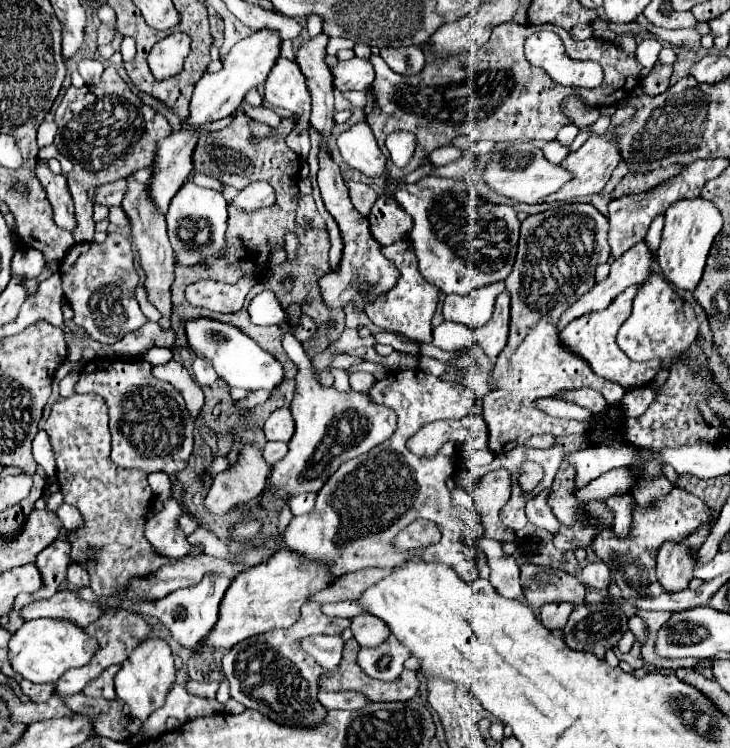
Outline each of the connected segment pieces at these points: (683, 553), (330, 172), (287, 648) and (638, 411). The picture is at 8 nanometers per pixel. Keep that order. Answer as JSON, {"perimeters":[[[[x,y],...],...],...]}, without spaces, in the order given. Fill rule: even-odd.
{"perimeters":[[[[703,525],[693,535],[689,535],[683,543],[665,543],[659,549],[657,557],[657,579],[667,593],[677,593],[687,589],[693,579],[693,557],[689,549],[697,549],[707,539],[711,527]]],[[[323,141],[321,149],[319,149],[319,173],[317,173],[317,181],[319,181],[319,189],[321,189],[321,197],[325,203],[325,209],[331,213],[331,217],[337,221],[339,229],[341,229],[341,239],[343,239],[343,257],[341,263],[337,267],[337,271],[329,271],[319,279],[319,287],[321,287],[321,299],[325,301],[325,305],[329,309],[345,309],[349,303],[355,303],[357,311],[365,311],[365,307],[369,303],[373,303],[379,295],[387,293],[389,289],[393,289],[401,277],[401,273],[397,271],[397,267],[381,253],[381,245],[373,239],[371,231],[369,231],[369,221],[365,215],[357,213],[349,193],[347,193],[347,185],[343,183],[339,165],[333,161],[327,141]]],[[[303,603],[301,617],[289,629],[261,633],[237,643],[223,657],[223,673],[231,685],[231,697],[279,725],[315,727],[325,723],[327,709],[317,699],[319,679],[325,669],[299,647],[299,641],[309,635],[335,635],[345,627],[349,627],[349,619],[327,617],[321,613],[319,603]]],[[[645,387],[645,389],[635,389],[633,393],[627,393],[627,395],[623,397],[623,401],[621,401],[623,407],[625,407],[627,417],[639,417],[639,415],[643,415],[643,413],[647,411],[647,407],[655,401],[657,391],[659,391],[659,389],[649,389],[649,387]]]]}

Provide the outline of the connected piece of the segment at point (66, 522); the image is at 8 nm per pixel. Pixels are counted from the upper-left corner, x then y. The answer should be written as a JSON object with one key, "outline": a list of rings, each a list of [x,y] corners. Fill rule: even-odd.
{"outline":[[[63,503],[63,505],[55,511],[55,515],[57,515],[57,519],[63,523],[63,527],[65,527],[67,531],[77,529],[77,525],[81,523],[81,513],[77,513],[77,509],[75,509],[73,505],[69,505],[69,503]]]}

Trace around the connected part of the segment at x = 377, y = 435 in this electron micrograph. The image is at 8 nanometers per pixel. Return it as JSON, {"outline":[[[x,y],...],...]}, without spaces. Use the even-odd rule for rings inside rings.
{"outline":[[[284,332],[283,349],[298,368],[297,391],[295,391],[295,397],[291,401],[291,413],[295,417],[295,435],[289,441],[287,455],[273,465],[273,471],[271,471],[271,477],[269,477],[271,479],[271,501],[295,497],[295,495],[301,495],[301,493],[317,493],[325,485],[325,481],[339,469],[339,465],[343,461],[359,457],[359,455],[371,451],[375,445],[387,441],[393,435],[393,429],[395,429],[395,423],[397,423],[395,421],[397,415],[393,411],[389,411],[389,407],[373,405],[367,395],[361,395],[361,393],[355,393],[355,391],[339,393],[333,387],[331,389],[321,387],[319,381],[317,381],[318,374],[315,372],[310,358],[302,345],[298,344],[301,343],[293,335]]]}

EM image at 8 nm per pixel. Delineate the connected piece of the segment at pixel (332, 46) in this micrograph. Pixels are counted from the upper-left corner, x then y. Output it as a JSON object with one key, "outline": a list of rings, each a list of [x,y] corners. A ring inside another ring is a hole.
{"outline":[[[333,37],[333,39],[329,39],[329,45],[327,45],[327,55],[335,55],[339,49],[353,49],[353,47],[355,47],[355,41],[341,39],[341,37]]]}

